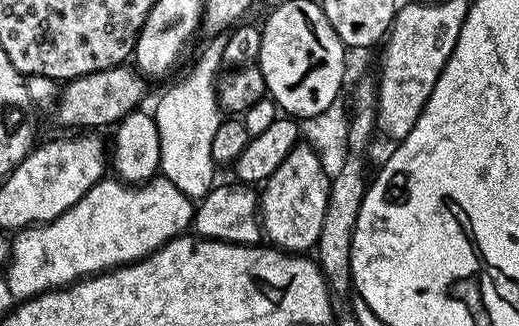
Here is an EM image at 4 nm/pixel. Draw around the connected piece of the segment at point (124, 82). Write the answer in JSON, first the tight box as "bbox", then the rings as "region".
{"bbox":[56,64,147,131],"region":[[[129,64],[108,67],[80,75],[61,86],[56,102],[56,114],[62,125],[79,125],[82,131],[98,131],[101,125],[117,126],[127,115],[135,112],[146,97],[147,78]]]}

